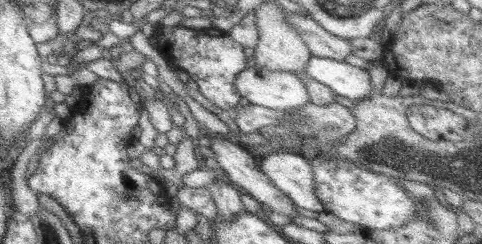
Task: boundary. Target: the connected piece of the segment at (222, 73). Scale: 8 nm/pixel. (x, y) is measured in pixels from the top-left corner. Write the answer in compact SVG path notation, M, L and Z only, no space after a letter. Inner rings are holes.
M159 23L153 36L157 41L156 50L168 63L173 64L175 69L187 71L201 95L204 95L213 105L217 105L219 109L230 112L236 109L241 97L234 86L234 81L237 75L251 63L240 43L213 27L195 30L180 25L164 27Z

